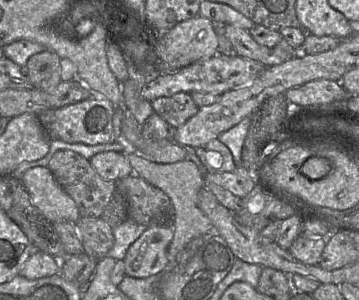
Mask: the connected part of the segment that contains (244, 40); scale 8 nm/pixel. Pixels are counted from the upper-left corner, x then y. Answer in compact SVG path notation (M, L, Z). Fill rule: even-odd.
M232 24L218 26L223 26L223 34L232 44L235 54L240 57L254 60L266 67L278 65L287 60L278 57L273 48L259 45L251 37L249 30Z

